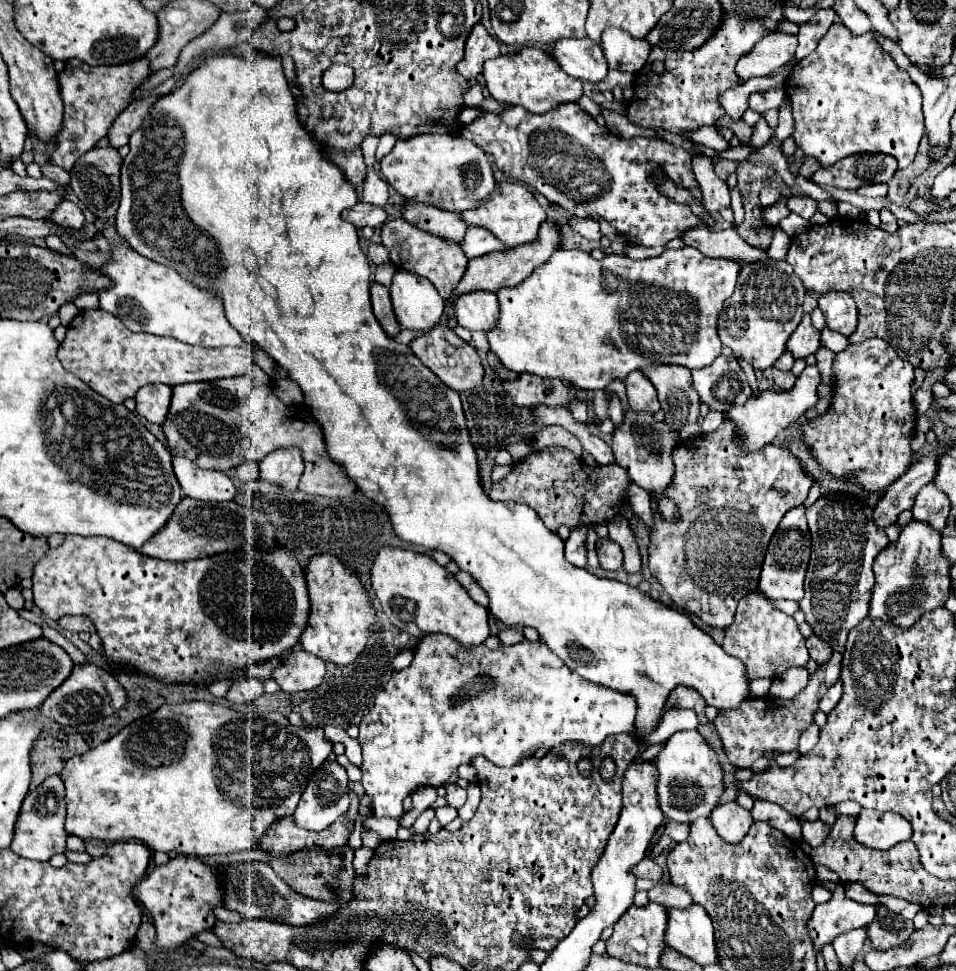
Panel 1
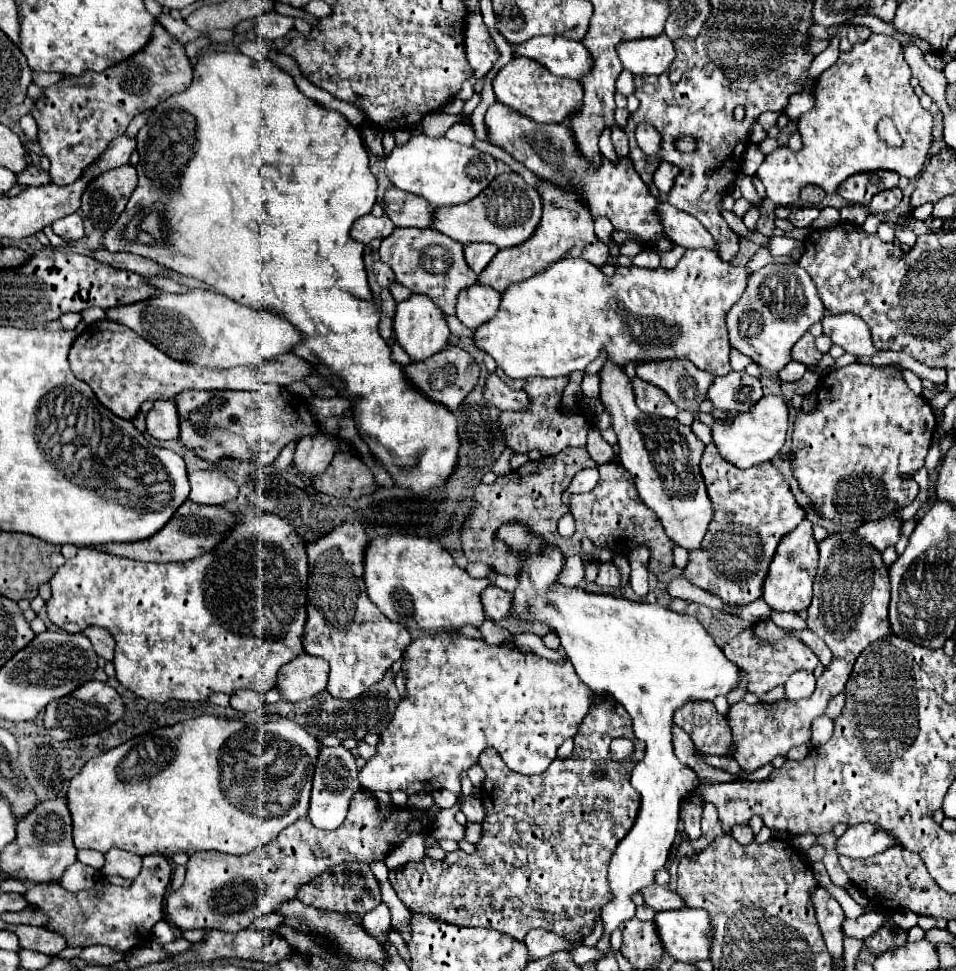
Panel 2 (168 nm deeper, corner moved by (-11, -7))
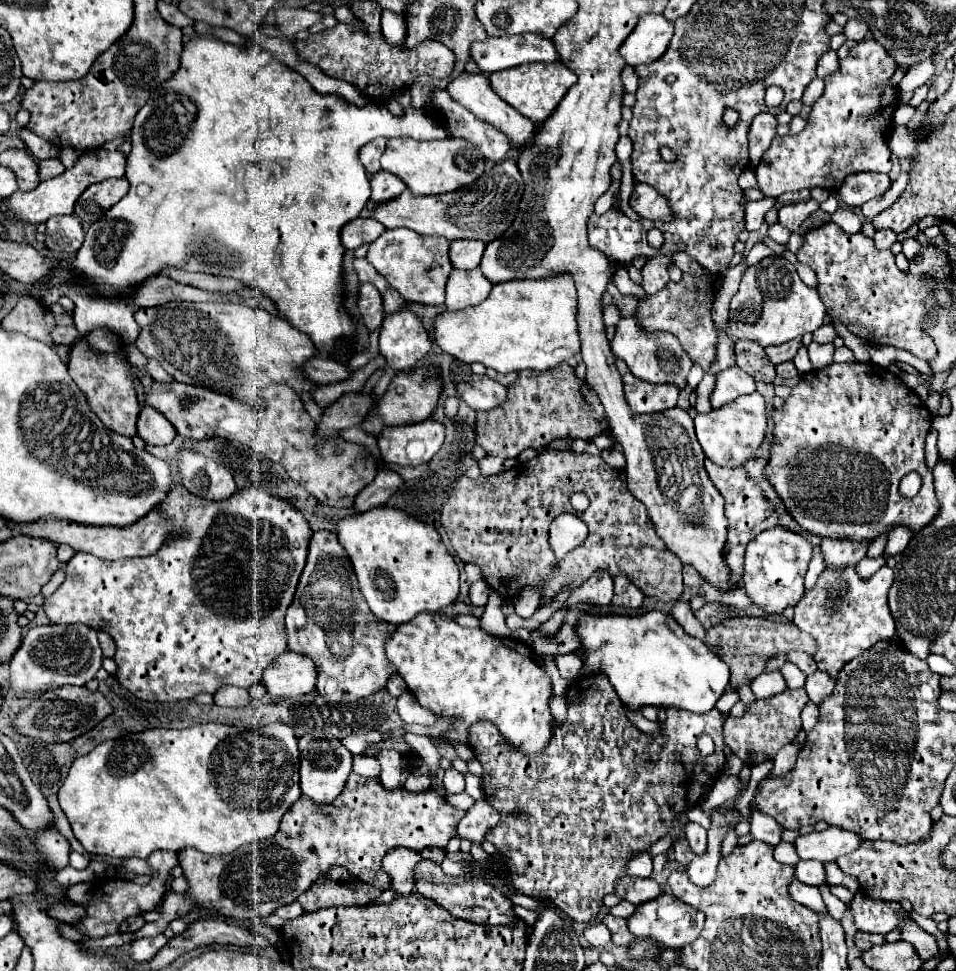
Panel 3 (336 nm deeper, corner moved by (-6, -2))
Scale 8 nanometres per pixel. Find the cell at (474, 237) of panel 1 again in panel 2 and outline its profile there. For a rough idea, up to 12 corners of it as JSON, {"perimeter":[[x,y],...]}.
{"perimeter":[[470,244],[466,262],[476,274],[496,256],[494,244]]}

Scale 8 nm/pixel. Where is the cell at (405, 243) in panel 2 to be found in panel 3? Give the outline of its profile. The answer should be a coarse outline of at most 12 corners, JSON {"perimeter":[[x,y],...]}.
{"perimeter":[[389,229],[367,261],[405,301],[445,303],[449,241]]}

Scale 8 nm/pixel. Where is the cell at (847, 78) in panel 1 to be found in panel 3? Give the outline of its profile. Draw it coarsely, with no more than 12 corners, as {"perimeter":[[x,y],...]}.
{"perimeter":[[857,43],[797,137],[775,137],[765,197],[889,173],[893,57]]}

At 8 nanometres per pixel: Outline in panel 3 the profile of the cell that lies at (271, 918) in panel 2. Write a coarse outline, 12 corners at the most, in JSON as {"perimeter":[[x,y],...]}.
{"perimeter":[[295,903],[277,909],[281,919],[297,919],[303,907]]}

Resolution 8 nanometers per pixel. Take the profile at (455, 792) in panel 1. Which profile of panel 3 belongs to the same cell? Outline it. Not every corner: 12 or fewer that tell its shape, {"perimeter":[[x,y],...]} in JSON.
{"perimeter":[[477,801],[457,825],[457,835],[483,843],[499,813]]}

